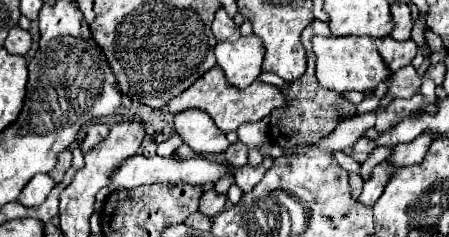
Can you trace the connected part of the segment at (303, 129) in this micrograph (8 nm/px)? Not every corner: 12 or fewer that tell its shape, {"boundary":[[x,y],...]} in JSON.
{"boundary":[[314,20],[302,32],[308,68],[284,90],[270,138],[290,150],[328,136],[356,106],[314,76],[312,36],[330,36]]}

